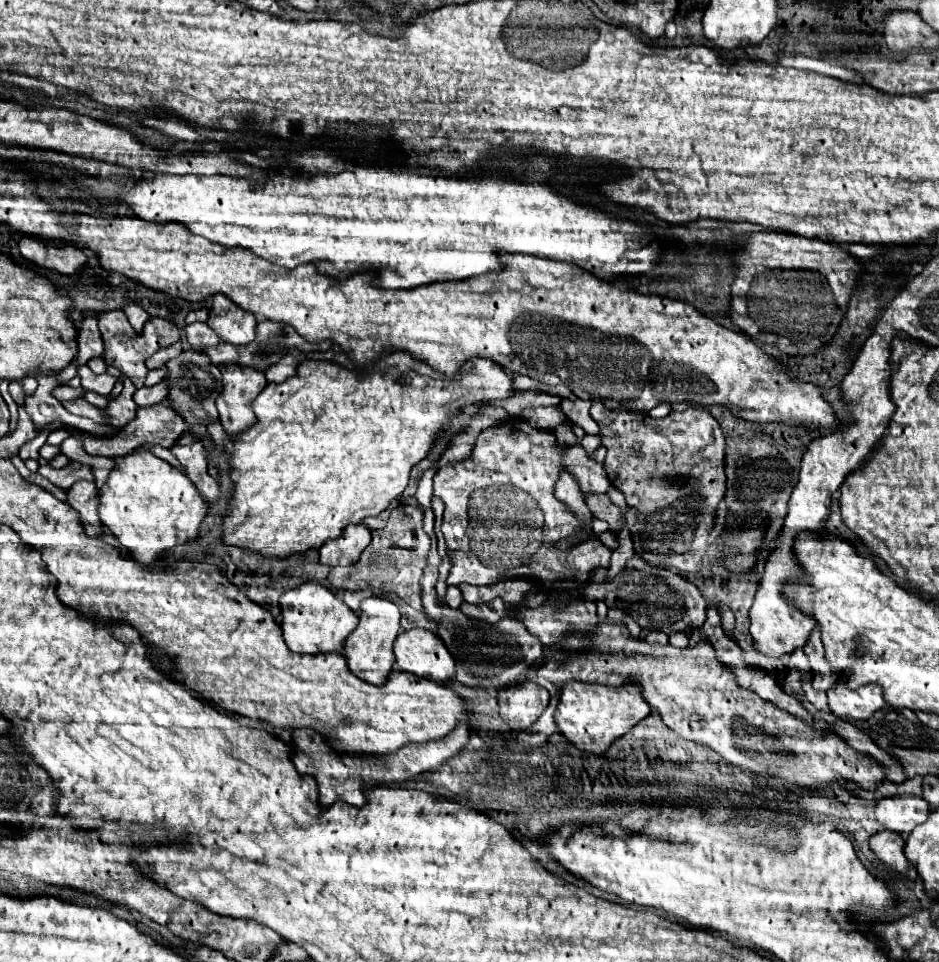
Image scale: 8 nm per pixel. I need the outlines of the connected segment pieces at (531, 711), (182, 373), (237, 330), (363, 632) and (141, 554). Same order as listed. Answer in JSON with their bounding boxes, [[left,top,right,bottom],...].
[[497,684,549,732],[163,350,221,428],[207,296,257,344],[343,598,401,684],[99,450,207,564]]

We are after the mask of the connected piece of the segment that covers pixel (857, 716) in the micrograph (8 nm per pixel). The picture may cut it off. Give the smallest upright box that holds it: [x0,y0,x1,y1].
[827,680,885,720]

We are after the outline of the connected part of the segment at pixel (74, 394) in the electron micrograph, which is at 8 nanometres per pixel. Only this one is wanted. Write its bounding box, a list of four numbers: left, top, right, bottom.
[53,386,83,400]

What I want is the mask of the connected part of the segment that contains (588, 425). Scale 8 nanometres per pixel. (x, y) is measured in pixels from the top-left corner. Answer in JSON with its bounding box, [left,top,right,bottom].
[561,398,599,434]

